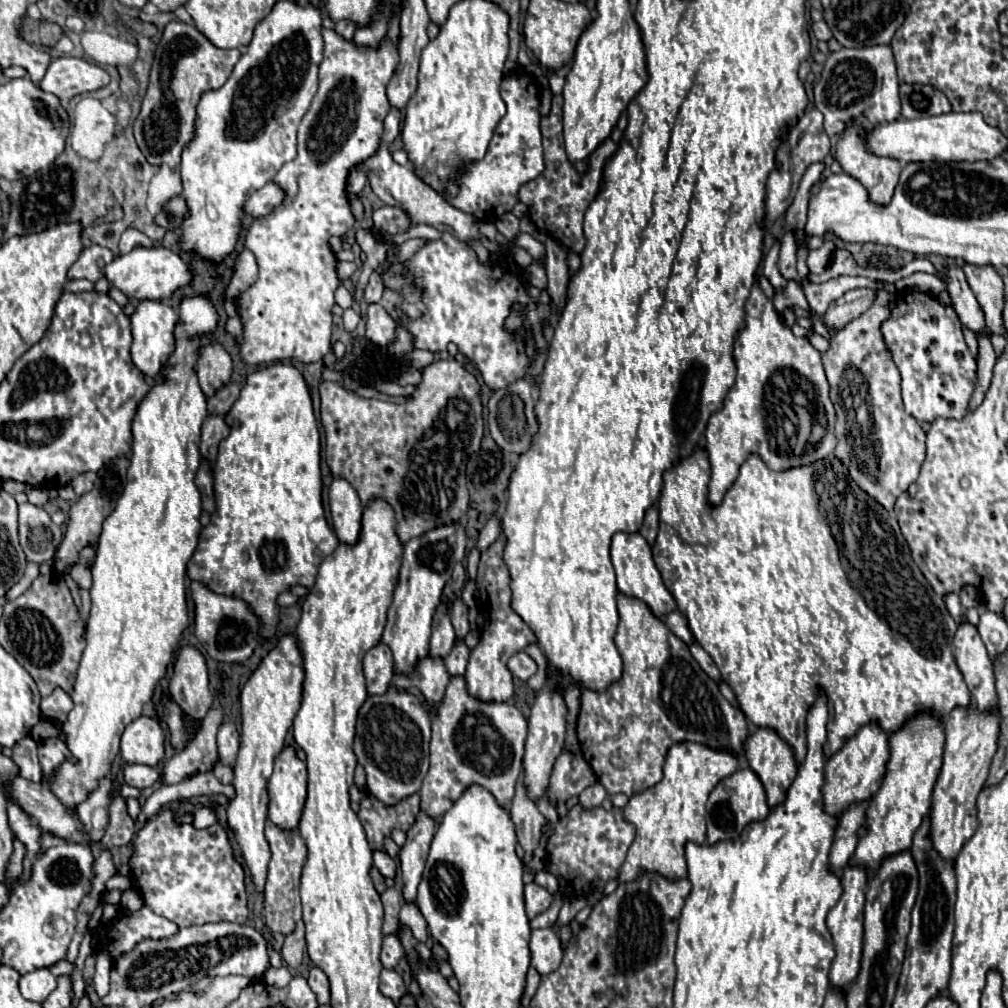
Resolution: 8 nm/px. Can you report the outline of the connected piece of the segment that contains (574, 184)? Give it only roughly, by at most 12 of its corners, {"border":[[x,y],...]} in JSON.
{"border":[[562,97],[542,117],[546,169],[520,189],[532,223],[580,255],[584,213],[618,151],[606,139],[578,175],[564,151]]}

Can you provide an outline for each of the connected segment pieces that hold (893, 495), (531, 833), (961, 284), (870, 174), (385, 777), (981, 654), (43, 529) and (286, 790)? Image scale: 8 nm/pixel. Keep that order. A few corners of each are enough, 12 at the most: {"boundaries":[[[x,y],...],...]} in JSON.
{"boundaries":[[[892,293],[822,353],[834,457],[888,513],[926,441],[880,331]],[[522,775],[510,803],[510,817],[522,863],[532,861],[546,817],[526,797]],[[958,263],[946,267],[946,287],[960,321],[982,331],[984,313]],[[848,127],[836,145],[842,169],[868,199],[888,205],[902,165],[864,149],[860,129]],[[388,689],[360,707],[354,753],[386,807],[420,791],[430,715]],[[974,625],[954,635],[978,711],[996,711],[992,661]],[[20,505],[20,545],[28,561],[50,561],[64,539],[50,513]],[[286,747],[268,781],[268,819],[282,831],[300,825],[306,765]]]}

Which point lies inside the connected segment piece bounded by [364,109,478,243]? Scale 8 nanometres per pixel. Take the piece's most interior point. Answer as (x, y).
(397, 186)

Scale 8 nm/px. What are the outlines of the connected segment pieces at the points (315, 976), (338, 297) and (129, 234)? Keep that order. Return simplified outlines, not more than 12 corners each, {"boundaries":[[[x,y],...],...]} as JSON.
{"boundaries":[[[314,967],[308,985],[320,1005],[330,1003],[328,977]],[[345,286],[335,291],[335,301],[341,308],[352,306],[353,296]],[[126,229],[120,253],[134,247],[152,247],[152,241],[138,229]]]}

